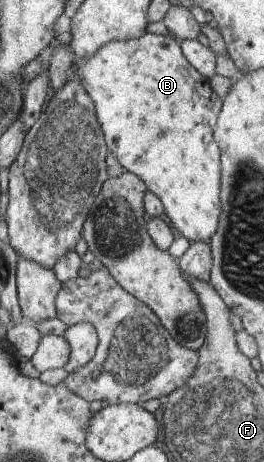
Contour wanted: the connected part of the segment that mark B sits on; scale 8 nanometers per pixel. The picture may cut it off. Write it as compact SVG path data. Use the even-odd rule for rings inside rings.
M145 33L142 37L129 40L114 40L109 44L102 46L92 57L79 65L79 79L84 89L90 94L95 103L97 116L102 122L103 136L106 138L107 146L110 153L127 169L128 172L135 173L141 177L148 186L148 191L153 191L164 204L166 219L172 225L177 235L182 235L190 243L193 242L210 242L211 237L216 233L218 224L220 223L220 214L222 209L222 184L221 184L221 146L215 137L215 127L218 123L220 109L223 106L223 99L214 94L210 80L203 76L190 63L186 54L181 48L181 42L170 36ZM212 97L216 97L216 103L208 103L212 101Z

